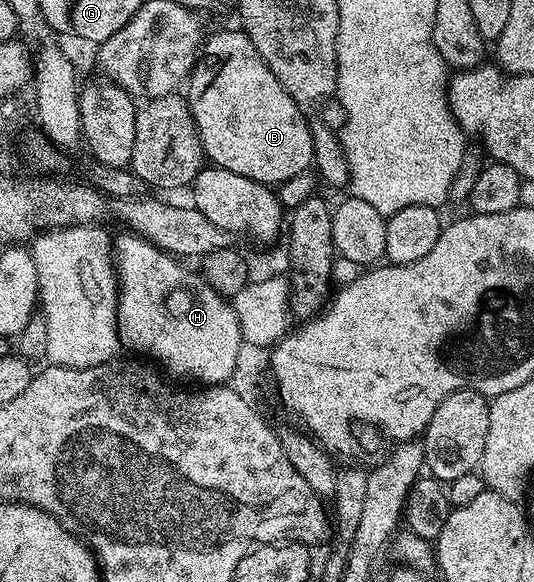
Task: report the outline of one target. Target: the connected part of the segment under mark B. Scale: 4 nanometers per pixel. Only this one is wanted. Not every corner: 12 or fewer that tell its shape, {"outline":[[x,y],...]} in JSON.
{"outline":[[242,30],[207,37],[186,99],[215,167],[279,186],[309,117]]}

